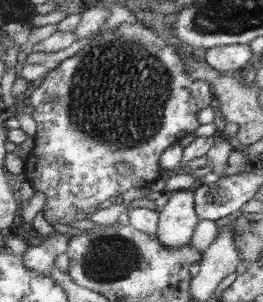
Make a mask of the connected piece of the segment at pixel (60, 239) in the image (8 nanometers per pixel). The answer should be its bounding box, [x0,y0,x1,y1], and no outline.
[22,232,68,276]

